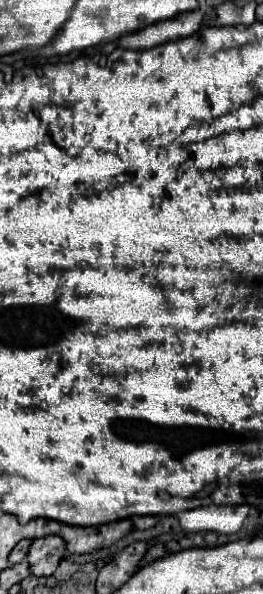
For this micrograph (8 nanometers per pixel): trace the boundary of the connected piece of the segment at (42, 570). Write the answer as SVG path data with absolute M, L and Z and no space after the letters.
M48 535L48 537L36 539L28 553L32 575L36 577L52 575L64 555L66 555L66 541L62 537Z

